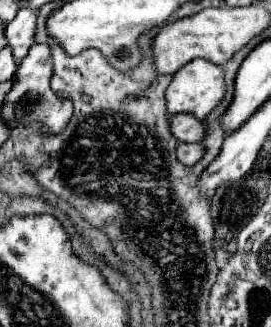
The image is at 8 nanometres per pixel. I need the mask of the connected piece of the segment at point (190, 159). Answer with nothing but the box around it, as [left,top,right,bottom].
[175,143,203,167]

